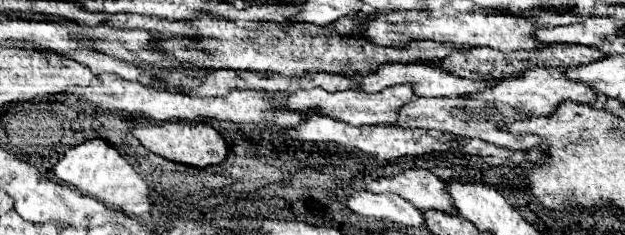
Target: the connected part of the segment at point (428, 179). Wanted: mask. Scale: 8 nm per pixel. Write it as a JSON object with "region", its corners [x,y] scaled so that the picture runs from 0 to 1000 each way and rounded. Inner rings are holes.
{"region":[[[654,719],[626,753],[610,753],[600,770],[590,770],[584,804],[597,821],[613,821],[626,813],[658,872],[664,872],[670,898],[683,889],[702,889],[702,898],[718,898],[728,906],[722,881],[722,847],[709,830],[709,770],[699,762],[690,728],[683,719]]]}

